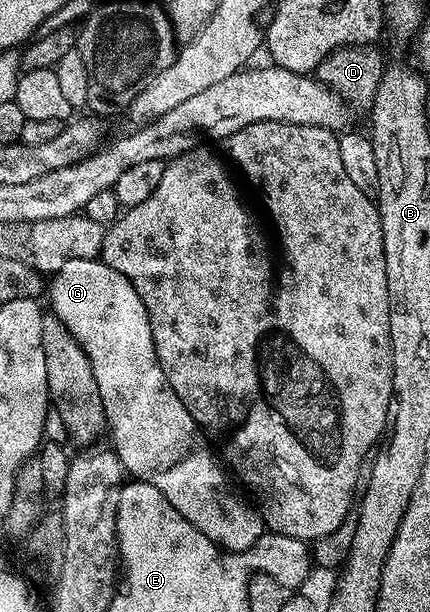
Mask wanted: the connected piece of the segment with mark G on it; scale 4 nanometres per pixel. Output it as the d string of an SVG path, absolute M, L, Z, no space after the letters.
M73 258L50 277L49 296L50 292L50 311L67 327L69 334L77 338L81 350L85 350L93 366L93 378L97 378L97 390L101 390L101 402L107 415L109 440L111 436L110 443L123 463L126 475L141 482L149 482L149 486L157 486L157 490L169 498L171 505L186 520L193 522L193 526L197 526L205 538L220 548L238 554L246 552L265 531L263 518L250 503L247 505L235 493L231 485L232 477L225 471L216 449L209 443L189 410L185 410L181 398L173 394L173 386L169 386L155 353L149 314L129 278L117 274L117 270L104 264L102 259Z

